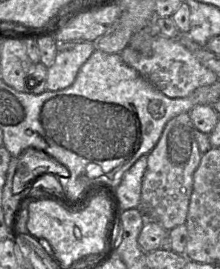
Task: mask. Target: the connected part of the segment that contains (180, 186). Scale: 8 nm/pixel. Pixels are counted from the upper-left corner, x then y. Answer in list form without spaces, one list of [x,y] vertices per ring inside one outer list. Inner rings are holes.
[[[181,113],[167,122],[158,143],[148,154],[139,208],[145,215],[145,222],[146,218],[154,220],[167,231],[186,223],[193,191],[194,173],[202,157],[194,133],[195,127],[190,114]]]

